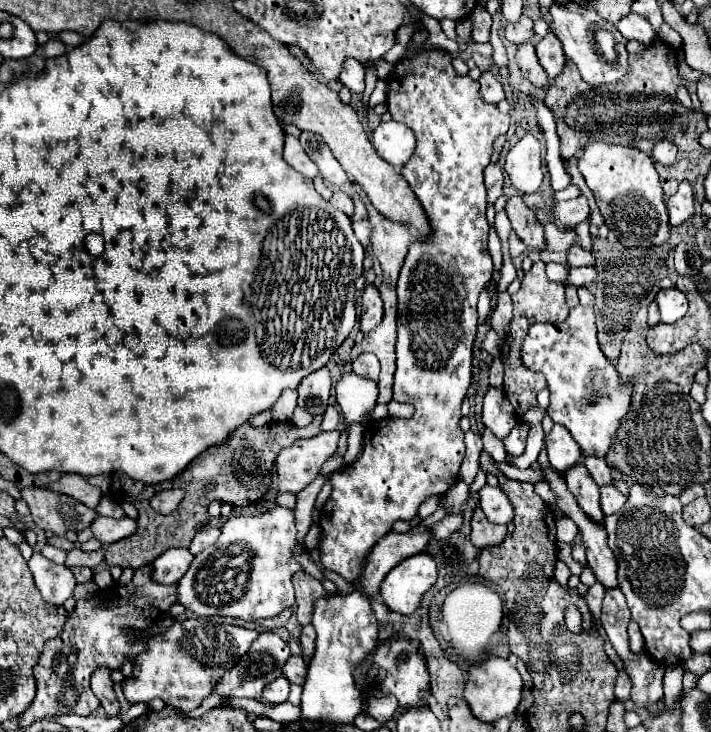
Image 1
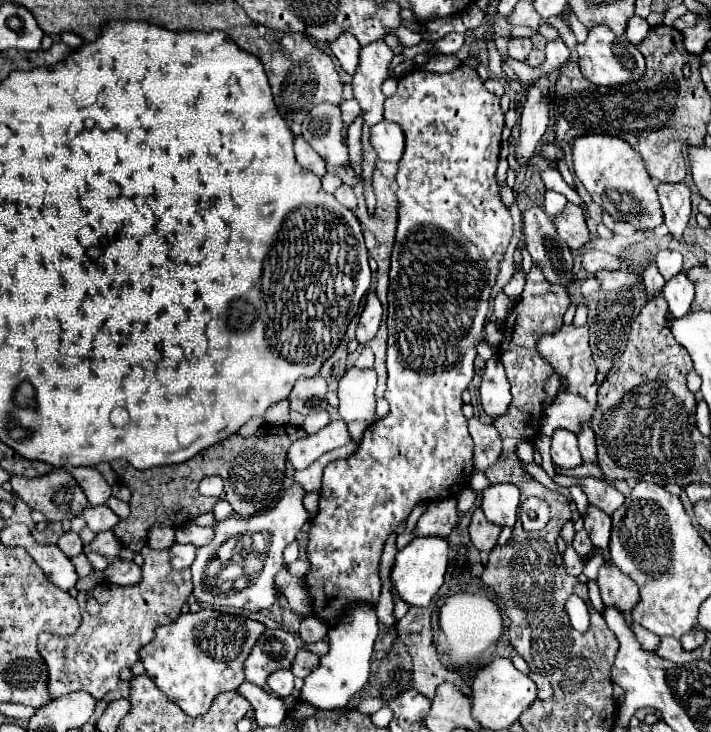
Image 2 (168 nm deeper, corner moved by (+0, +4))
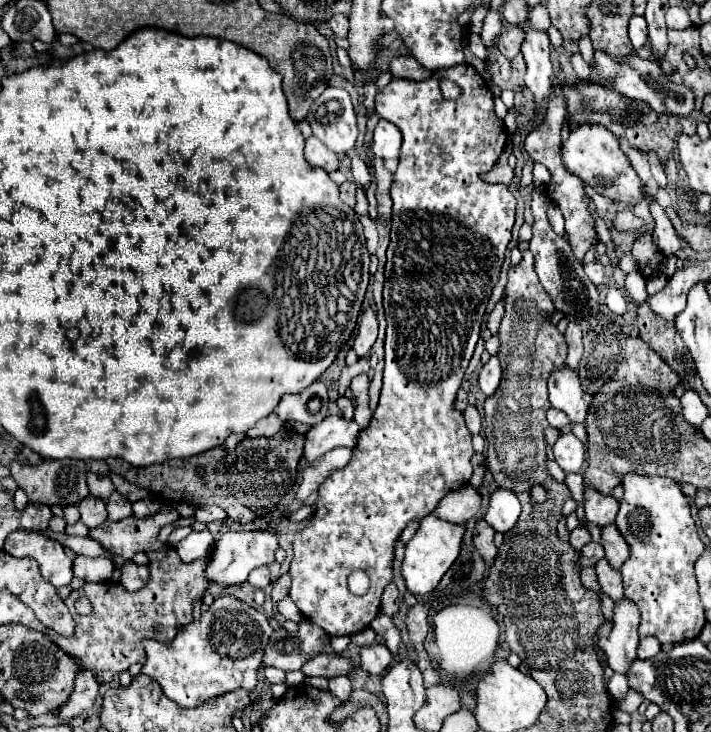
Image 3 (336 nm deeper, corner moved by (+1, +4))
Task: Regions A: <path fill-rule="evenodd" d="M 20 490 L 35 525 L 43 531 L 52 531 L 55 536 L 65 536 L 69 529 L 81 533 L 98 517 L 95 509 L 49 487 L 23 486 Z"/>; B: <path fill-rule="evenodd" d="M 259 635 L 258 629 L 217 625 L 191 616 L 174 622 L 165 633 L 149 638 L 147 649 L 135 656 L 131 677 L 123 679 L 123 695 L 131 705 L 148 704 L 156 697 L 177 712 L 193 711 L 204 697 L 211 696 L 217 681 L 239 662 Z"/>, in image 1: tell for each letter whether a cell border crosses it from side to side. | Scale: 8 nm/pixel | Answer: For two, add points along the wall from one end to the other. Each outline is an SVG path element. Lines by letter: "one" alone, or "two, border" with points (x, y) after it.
A: one
B: one

